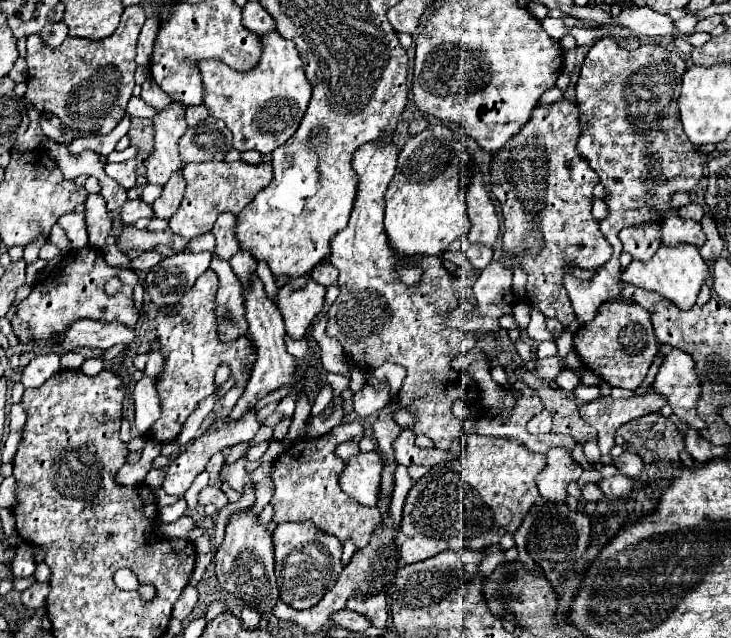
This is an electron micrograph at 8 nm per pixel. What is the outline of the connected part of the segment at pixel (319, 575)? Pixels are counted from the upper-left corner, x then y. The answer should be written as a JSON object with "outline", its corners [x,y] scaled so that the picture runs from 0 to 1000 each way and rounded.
{"outline":[[[382,820],[373,832],[373,845],[376,845],[376,901],[379,901],[384,939],[393,948],[398,948],[401,955],[409,955],[409,958],[425,955],[447,929],[450,914],[458,914],[464,898],[469,895],[469,889],[466,889],[469,854],[464,851],[461,842],[453,842],[453,839],[436,832],[428,820]]]}

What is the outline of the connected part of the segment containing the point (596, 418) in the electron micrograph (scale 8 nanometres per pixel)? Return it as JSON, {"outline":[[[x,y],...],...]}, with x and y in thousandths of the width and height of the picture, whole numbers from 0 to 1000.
{"outline":[[[893,607],[871,619],[866,616],[860,625],[836,625],[836,622],[822,622],[817,629],[800,632],[795,638],[795,654],[817,672],[819,679],[819,704],[825,713],[833,713],[839,704],[839,685],[844,669],[860,663],[869,654],[902,644],[912,629],[907,619],[896,619]]]}

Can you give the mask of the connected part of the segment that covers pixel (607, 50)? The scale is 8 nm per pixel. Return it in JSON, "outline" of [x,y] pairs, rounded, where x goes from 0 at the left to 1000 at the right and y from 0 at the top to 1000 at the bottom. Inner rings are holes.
{"outline":[[[836,58],[819,61],[798,96],[787,136],[795,187],[789,237],[819,274],[833,306],[828,306],[833,334],[819,346],[819,356],[839,387],[839,403],[819,418],[806,440],[789,437],[784,431],[784,415],[773,418],[770,444],[795,509],[814,497],[822,475],[844,466],[850,456],[850,415],[844,415],[847,362],[904,346],[921,331],[921,303],[943,303],[962,274],[967,249],[943,224],[929,193],[926,155],[937,108],[934,89],[921,80],[902,71],[877,71],[874,77],[860,80]]]}

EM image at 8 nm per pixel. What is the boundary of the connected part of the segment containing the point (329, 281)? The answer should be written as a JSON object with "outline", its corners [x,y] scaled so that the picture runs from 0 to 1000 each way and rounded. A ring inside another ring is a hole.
{"outline":[[[445,412],[445,415],[434,415],[428,425],[425,425],[425,437],[428,440],[434,440],[436,447],[442,447],[442,450],[453,450],[456,444],[461,444],[461,422],[456,418],[456,415],[450,415],[450,412]]]}

